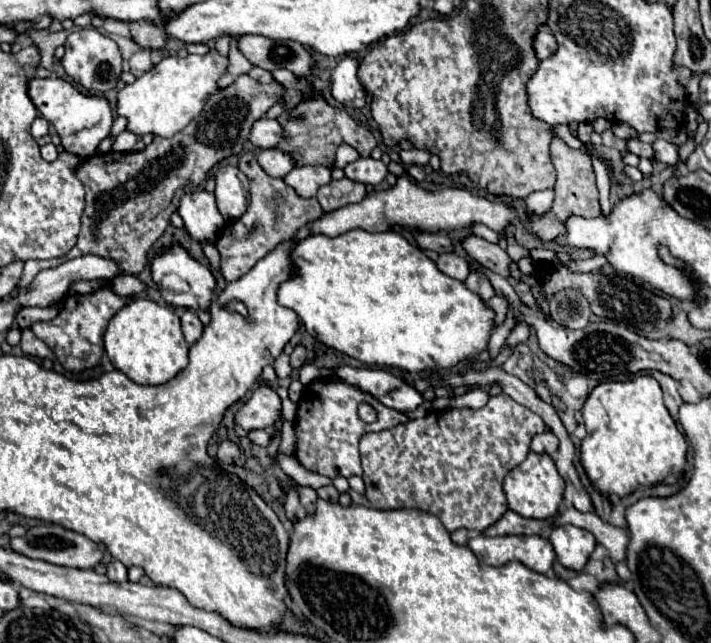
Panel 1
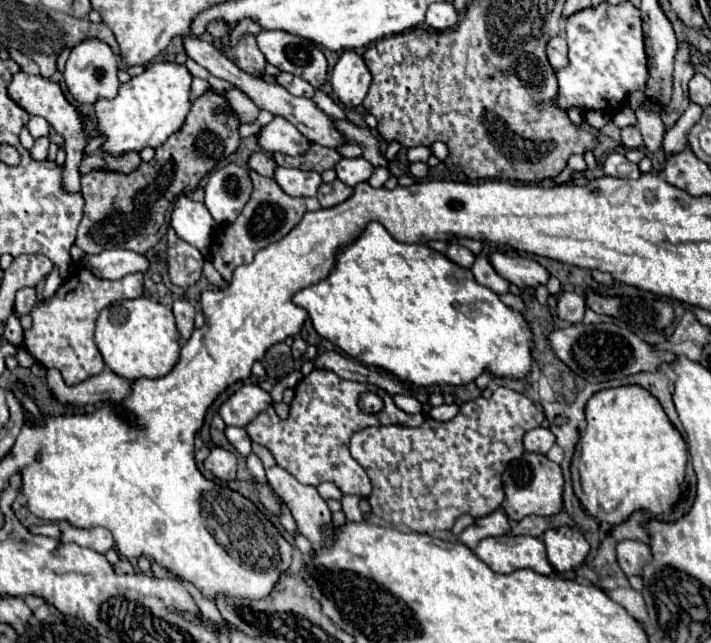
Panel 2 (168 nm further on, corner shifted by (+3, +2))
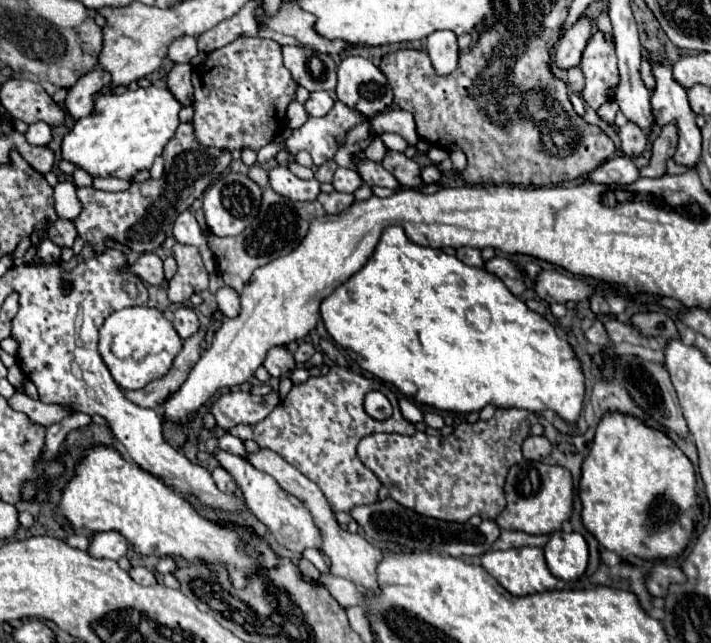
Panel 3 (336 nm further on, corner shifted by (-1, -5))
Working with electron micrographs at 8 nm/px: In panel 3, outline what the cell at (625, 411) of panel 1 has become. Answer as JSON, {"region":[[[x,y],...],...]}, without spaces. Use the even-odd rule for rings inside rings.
{"region":[[[607,413],[597,425],[591,453],[581,467],[579,499],[583,503],[583,525],[595,539],[615,551],[619,557],[641,557],[641,559],[667,559],[679,555],[693,533],[693,505],[695,495],[695,469],[687,455],[673,443],[663,431],[651,429],[641,419],[623,413]]]}

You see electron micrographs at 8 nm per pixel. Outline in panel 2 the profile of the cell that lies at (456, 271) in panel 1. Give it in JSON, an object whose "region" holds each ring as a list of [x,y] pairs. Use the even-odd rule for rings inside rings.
{"region":[[[449,244],[447,256],[449,256],[453,262],[461,264],[463,268],[471,268],[473,262],[475,262],[475,254],[473,254],[469,248],[461,246],[461,244]]]}

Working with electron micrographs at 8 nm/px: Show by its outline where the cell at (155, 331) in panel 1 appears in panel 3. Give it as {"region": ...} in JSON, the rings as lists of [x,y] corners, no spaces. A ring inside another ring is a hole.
{"region":[[[147,305],[125,307],[111,313],[99,331],[99,353],[121,389],[141,389],[151,379],[163,377],[181,347],[183,341],[173,323],[165,319],[159,309],[151,309]]]}

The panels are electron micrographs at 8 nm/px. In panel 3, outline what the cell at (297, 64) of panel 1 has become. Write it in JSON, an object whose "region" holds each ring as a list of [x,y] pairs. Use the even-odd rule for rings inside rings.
{"region":[[[281,47],[281,53],[295,83],[307,91],[335,91],[337,65],[327,53],[307,47]]]}

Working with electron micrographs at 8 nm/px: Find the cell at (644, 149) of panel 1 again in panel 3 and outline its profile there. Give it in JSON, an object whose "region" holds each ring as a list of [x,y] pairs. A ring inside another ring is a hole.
{"region":[[[627,123],[625,127],[619,129],[619,137],[621,137],[621,149],[625,155],[629,157],[639,157],[645,151],[647,139],[643,135],[643,131],[635,125],[635,123]]]}

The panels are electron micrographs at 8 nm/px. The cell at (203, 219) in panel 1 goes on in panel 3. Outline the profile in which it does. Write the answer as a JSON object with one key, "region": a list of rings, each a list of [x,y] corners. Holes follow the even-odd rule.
{"region":[[[183,211],[177,215],[175,219],[175,225],[173,225],[173,237],[183,243],[183,245],[193,245],[199,249],[201,257],[203,257],[203,263],[205,263],[205,269],[209,273],[215,273],[217,267],[215,267],[215,255],[207,243],[207,233],[199,227],[197,219],[193,217],[191,211]]]}

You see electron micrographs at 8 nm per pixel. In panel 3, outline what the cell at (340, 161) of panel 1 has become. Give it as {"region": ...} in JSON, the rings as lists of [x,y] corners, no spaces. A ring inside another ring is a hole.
{"region":[[[377,137],[377,141],[373,141],[363,153],[365,153],[365,157],[367,159],[371,159],[371,161],[381,161],[383,159],[383,155],[385,155],[385,145],[383,145],[383,141]]]}

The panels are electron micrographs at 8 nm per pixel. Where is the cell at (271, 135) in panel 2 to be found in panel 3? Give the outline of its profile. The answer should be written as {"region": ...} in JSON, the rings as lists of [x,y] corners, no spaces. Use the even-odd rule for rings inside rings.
{"region":[[[335,101],[333,109],[325,117],[309,117],[305,125],[295,129],[285,139],[285,149],[289,155],[307,151],[315,165],[321,165],[335,157],[337,149],[345,143],[345,133],[363,121],[361,113]]]}

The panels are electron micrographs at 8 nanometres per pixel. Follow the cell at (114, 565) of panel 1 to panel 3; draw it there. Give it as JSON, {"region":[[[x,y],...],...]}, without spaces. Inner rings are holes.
{"region":[[[131,567],[129,569],[129,577],[133,579],[133,581],[137,581],[139,585],[149,585],[149,583],[157,583],[157,579],[155,579],[155,575],[149,571],[149,569],[145,569],[145,567]]]}

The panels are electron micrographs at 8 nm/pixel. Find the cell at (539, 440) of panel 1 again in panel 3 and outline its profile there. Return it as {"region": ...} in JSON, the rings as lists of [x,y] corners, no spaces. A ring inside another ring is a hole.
{"region":[[[527,437],[523,441],[523,455],[531,461],[543,461],[551,455],[551,443],[547,437]]]}

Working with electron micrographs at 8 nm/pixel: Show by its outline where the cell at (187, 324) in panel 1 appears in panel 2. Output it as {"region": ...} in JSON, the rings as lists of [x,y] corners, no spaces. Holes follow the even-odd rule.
{"region":[[[175,300],[173,302],[173,314],[177,320],[177,330],[183,340],[191,338],[193,332],[193,318],[195,318],[195,308],[187,300]]]}

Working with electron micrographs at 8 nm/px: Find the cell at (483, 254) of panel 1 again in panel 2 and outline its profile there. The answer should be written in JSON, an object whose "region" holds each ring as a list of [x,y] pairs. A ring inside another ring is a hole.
{"region":[[[497,252],[497,254],[491,254],[491,262],[503,278],[507,278],[511,284],[515,284],[521,290],[545,286],[551,276],[549,270],[543,268],[539,262],[521,258],[521,256],[507,256]]]}

